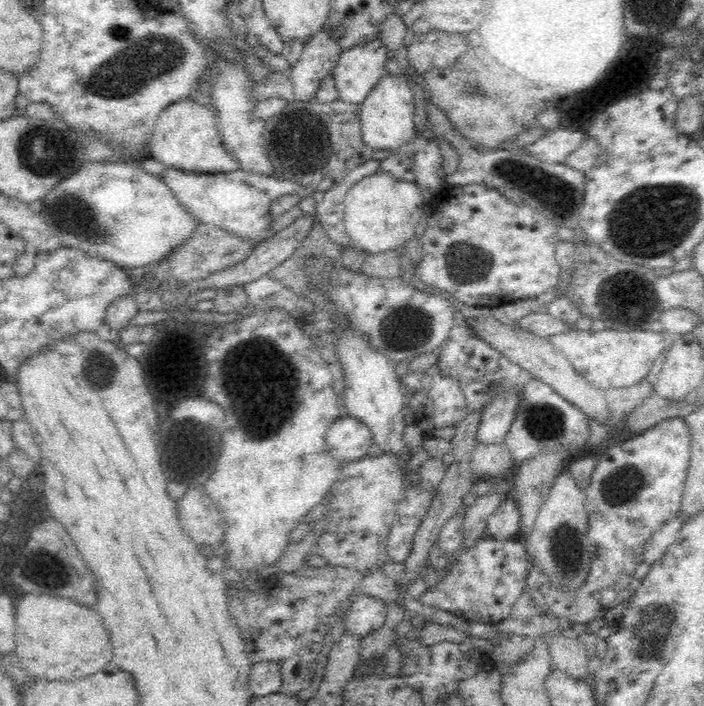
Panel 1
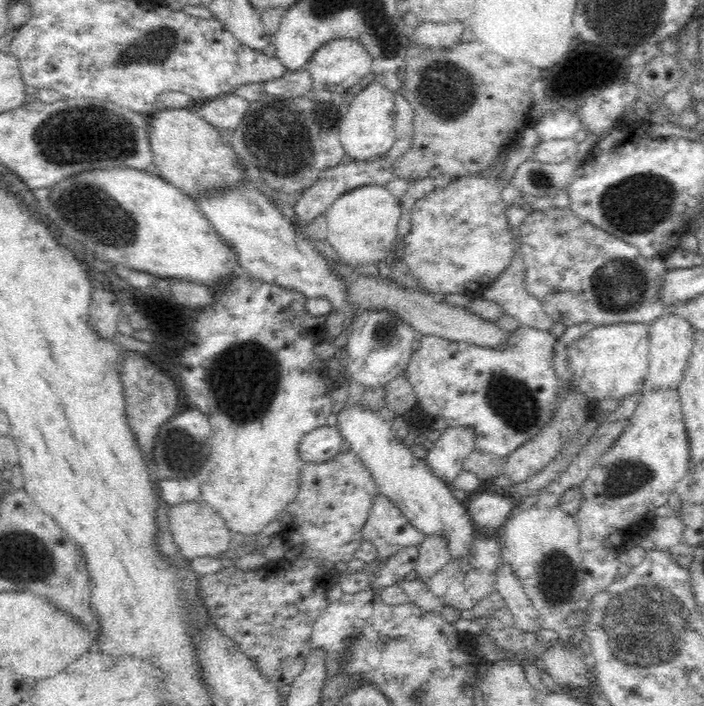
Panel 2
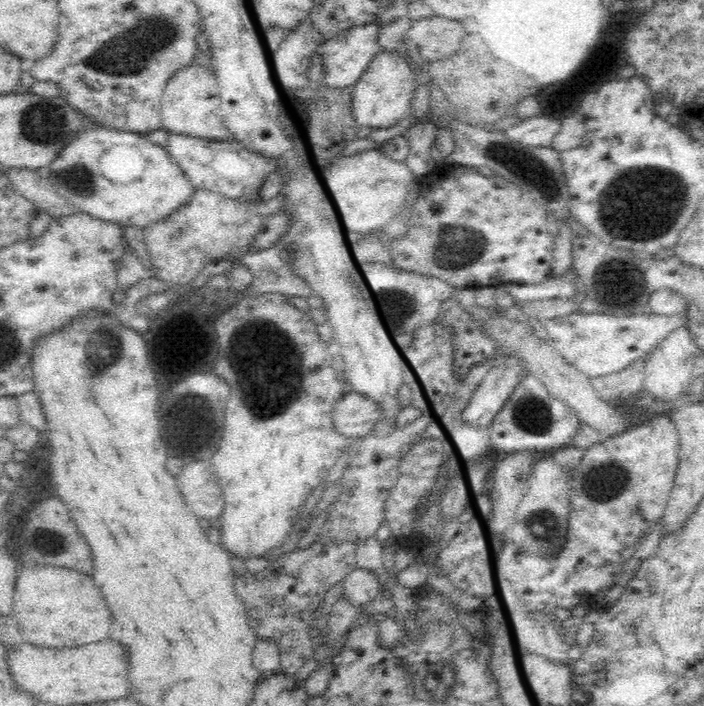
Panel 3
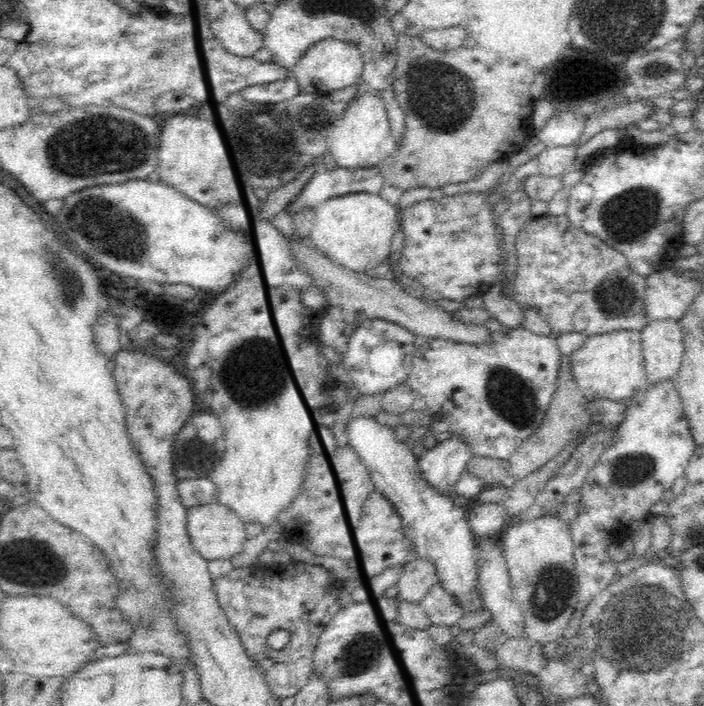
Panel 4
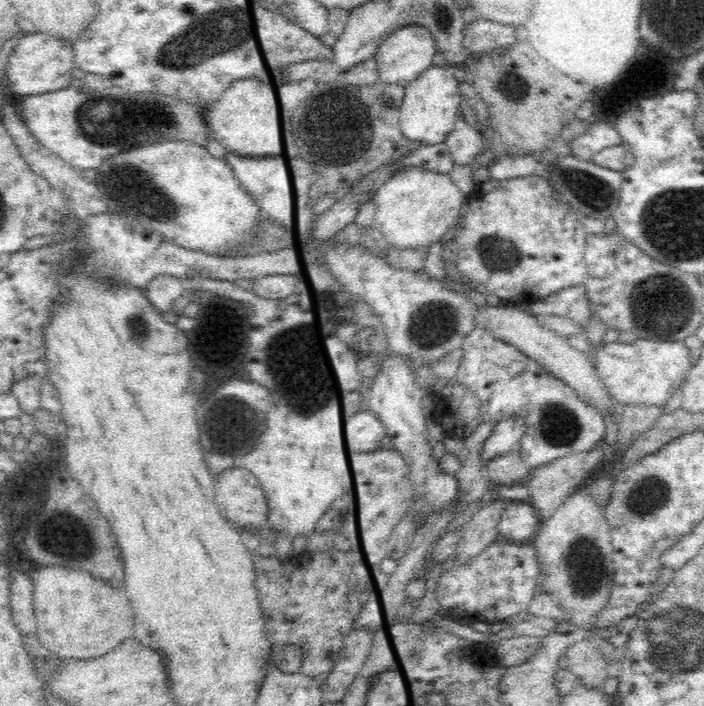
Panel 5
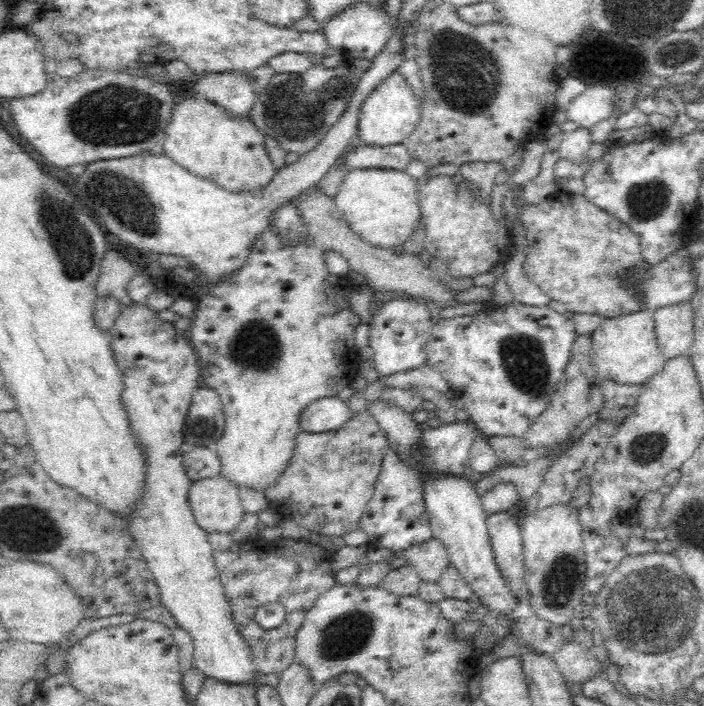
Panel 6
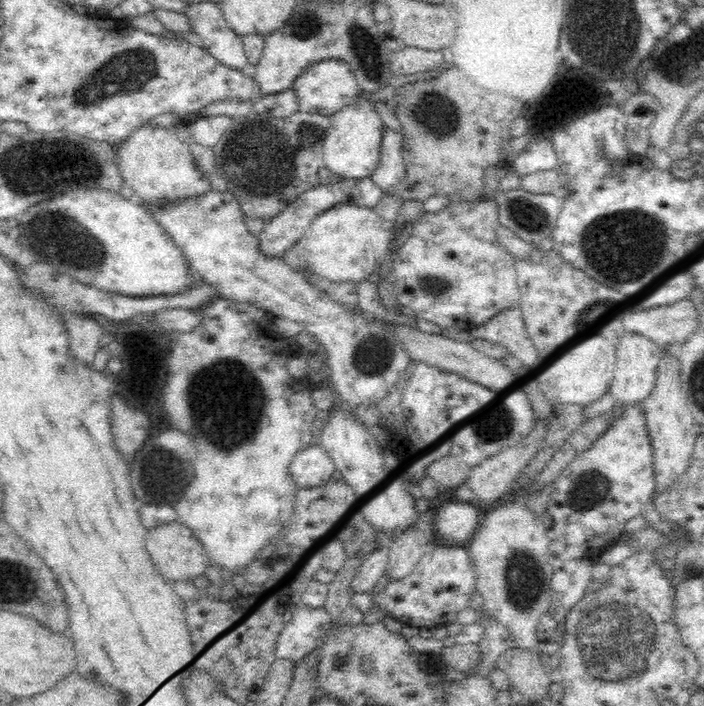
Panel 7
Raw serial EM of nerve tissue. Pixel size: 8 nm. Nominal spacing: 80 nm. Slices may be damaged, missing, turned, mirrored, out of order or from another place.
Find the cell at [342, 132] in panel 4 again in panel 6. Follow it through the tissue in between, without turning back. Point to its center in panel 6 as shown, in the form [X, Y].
[388, 116]

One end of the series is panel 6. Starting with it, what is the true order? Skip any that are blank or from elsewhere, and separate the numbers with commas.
6, 4, 2, 7, 5, 1, 3

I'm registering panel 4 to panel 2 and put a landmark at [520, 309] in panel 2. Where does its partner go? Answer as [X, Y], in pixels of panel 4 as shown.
[520, 317]

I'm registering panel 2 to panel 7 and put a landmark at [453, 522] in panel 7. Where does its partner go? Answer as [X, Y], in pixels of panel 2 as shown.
[485, 511]

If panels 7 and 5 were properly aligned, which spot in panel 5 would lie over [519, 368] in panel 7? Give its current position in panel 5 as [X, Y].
[573, 341]

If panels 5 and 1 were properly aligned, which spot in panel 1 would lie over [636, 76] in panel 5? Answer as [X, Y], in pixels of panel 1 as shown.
[617, 74]

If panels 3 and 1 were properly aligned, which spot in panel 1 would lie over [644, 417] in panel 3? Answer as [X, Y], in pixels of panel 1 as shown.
[657, 424]

